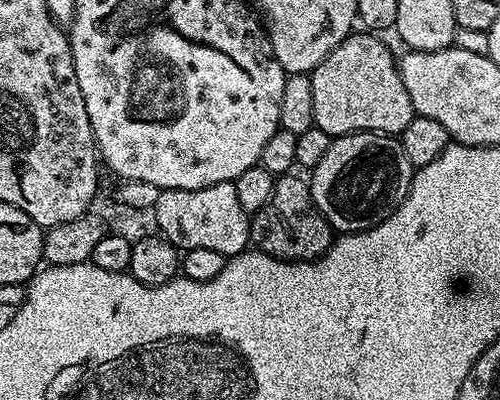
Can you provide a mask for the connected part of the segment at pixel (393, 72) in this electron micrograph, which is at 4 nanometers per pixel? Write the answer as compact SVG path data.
M376 33L348 35L311 71L314 125L333 137L352 131L378 131L399 136L414 118L410 93L402 85L397 56Z

